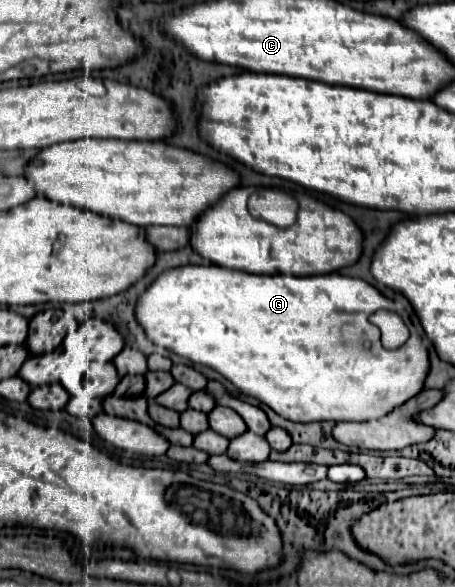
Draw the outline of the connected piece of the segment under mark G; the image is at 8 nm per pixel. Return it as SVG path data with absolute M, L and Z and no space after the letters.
M184 265L184 267L162 271L154 279L154 283L140 293L140 297L136 301L134 317L140 323L140 327L144 329L146 337L158 349L172 351L172 353L176 353L178 357L182 357L182 359L186 359L190 363L206 365L206 367L218 371L236 389L240 389L244 395L262 401L264 405L268 405L270 409L274 409L284 419L300 421L300 423L310 423L310 421L368 421L368 419L384 417L394 407L402 405L404 401L408 401L410 397L414 397L422 389L426 373L428 373L428 351L426 351L426 347L424 347L418 331L412 327L412 335L410 335L410 339L402 347L398 347L398 349L384 349L382 343L380 343L378 327L368 321L368 317L374 311L378 311L378 309L392 309L392 311L400 311L402 315L406 315L394 301L386 299L378 289L374 289L366 281L354 279L354 277L346 277L346 275L340 275L340 273L310 275L310 277L250 275L250 273L244 273L244 271L232 271L232 269L224 269L224 267L218 267L218 265Z

